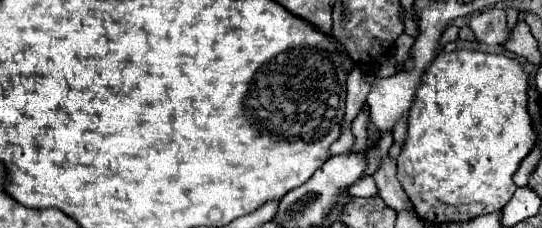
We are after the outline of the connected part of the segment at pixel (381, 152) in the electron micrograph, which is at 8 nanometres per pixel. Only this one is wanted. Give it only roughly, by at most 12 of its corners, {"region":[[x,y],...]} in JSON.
{"region":[[390,132],[383,134],[377,148],[366,158],[364,177],[373,175],[394,142]]}

